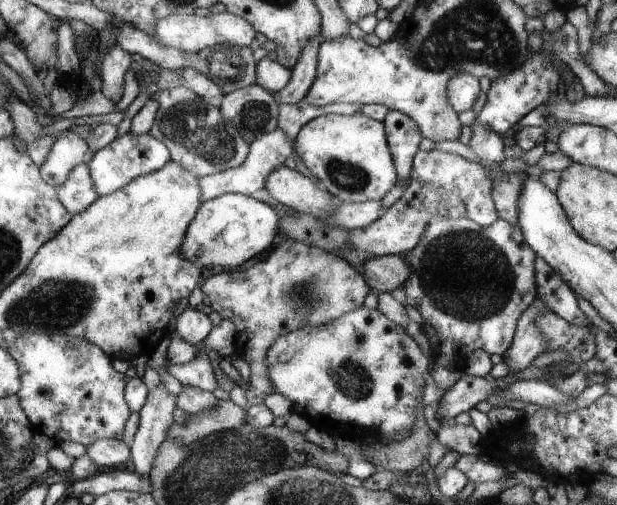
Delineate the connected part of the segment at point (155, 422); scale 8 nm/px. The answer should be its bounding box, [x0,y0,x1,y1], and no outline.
[130,383,176,478]

